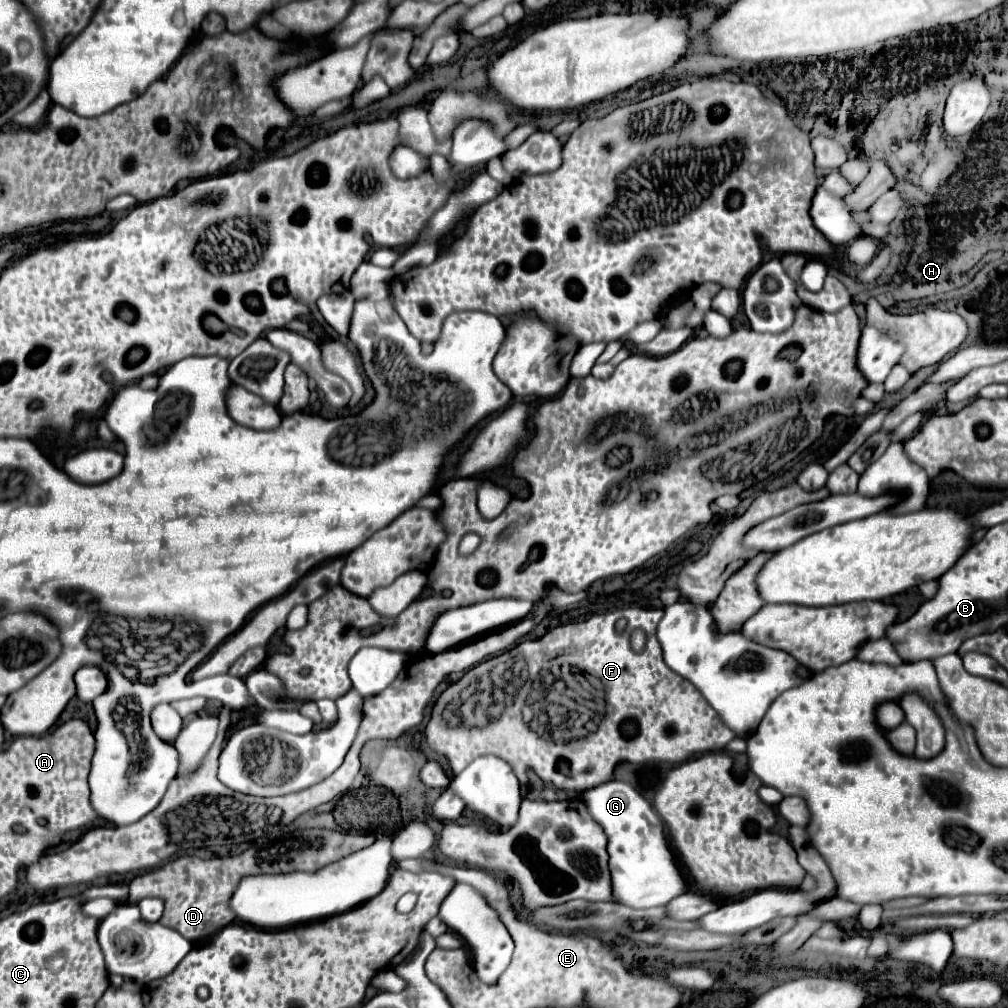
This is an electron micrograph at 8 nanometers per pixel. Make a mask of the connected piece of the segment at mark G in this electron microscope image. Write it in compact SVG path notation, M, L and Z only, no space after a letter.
M610 781L582 793L582 801L608 837L606 851L610 855L614 901L634 909L648 909L662 907L686 891L686 881L664 837L664 825L638 789L624 781Z

